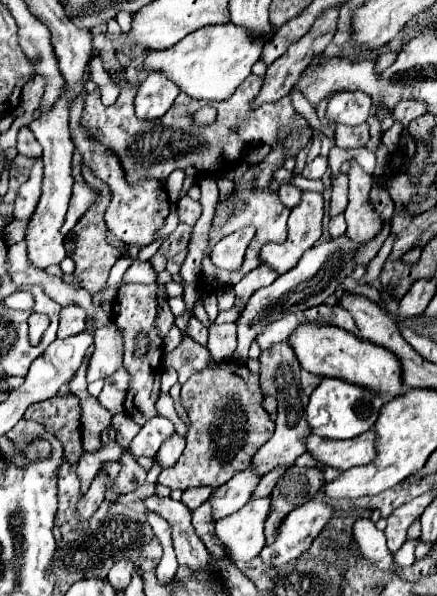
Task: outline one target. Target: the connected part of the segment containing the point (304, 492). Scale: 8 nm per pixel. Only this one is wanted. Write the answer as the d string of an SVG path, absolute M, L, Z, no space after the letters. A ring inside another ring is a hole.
M291 466L289 472L285 472L277 486L273 488L273 506L271 514L265 522L265 542L273 542L277 536L277 526L281 526L281 518L289 514L289 510L309 502L319 488L325 484L323 470L321 468L299 468Z

